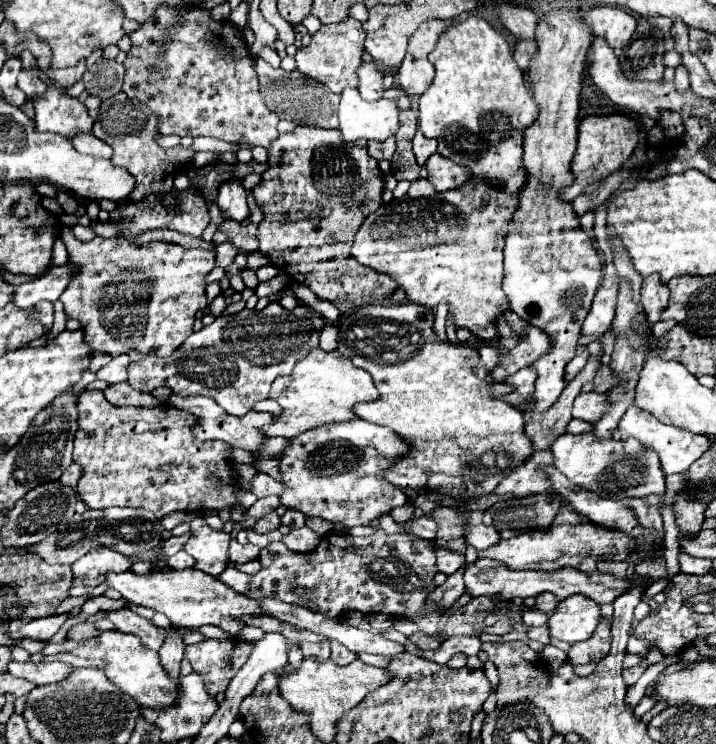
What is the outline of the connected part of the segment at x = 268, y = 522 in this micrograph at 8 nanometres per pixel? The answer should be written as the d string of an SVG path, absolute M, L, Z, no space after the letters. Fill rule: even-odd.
M273 510L273 512L269 512L269 514L265 514L265 516L259 516L259 518L255 518L255 524L251 526L255 532L259 532L259 534L263 534L263 532L269 532L269 530L275 530L275 528L279 528L279 516L277 516L277 512Z

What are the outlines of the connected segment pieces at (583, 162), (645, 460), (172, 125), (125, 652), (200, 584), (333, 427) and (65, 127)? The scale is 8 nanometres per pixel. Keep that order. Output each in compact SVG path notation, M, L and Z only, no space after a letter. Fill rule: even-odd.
M592 114L583 117L578 127L578 140L573 160L571 160L571 172L575 176L571 186L565 186L557 192L557 196L565 202L571 202L577 198L585 186L591 182L609 176L611 172L619 170L619 166L633 154L639 140L639 124L633 118L624 114Z
M563 434L553 442L551 446L553 452L553 466L563 472L575 486L581 486L585 490L597 492L597 494L609 494L609 498L633 498L633 496L649 496L665 494L665 476L659 470L659 460L651 450L643 450L639 442L629 438L627 442L617 442L617 440L607 440L607 442L597 442L591 438L591 434Z
M161 6L159 12L153 14L151 20L143 22L139 30L131 32L131 50L127 52L127 60L125 60L125 82L123 82L123 92L129 96L129 98L137 98L141 100L143 104L147 104L155 114L157 114L157 124L159 124L159 132L161 134L179 134L179 136L211 136L211 138L219 138L219 140L225 140L225 142L233 142L233 144L245 144L245 146L263 146L263 148L269 148L271 142L279 136L277 132L277 124L279 124L279 118L267 110L267 106L263 104L263 98L257 96L257 88L259 88L259 82L257 82L257 76L255 76L255 70L253 70L253 58L251 54L247 52L249 48L245 46L243 38L241 38L241 32L227 20L211 20L209 16L209 10L171 10L169 6Z
M117 630L101 632L99 636L87 638L85 642L79 644L77 650L71 654L81 656L81 658L91 658L91 660L103 660L103 672L105 676L123 692L129 694L139 706L143 708L163 708L171 706L179 694L179 684L171 682L167 678L167 672L163 670L157 652L147 650L137 636L133 634L121 634Z
M195 568L175 572L175 570L151 570L143 576L135 572L121 572L121 574L107 574L105 578L107 586L117 590L127 602L151 608L155 612L165 614L173 626L203 626L203 624L215 624L229 632L231 636L237 636L237 632L245 626L241 616L259 616L259 604L243 594L233 592L229 586L219 582L215 576L207 576Z
M359 418L345 420L345 422L331 422L331 424L323 424L307 432L301 432L295 438L287 440L285 450L279 456L279 472L281 472L281 484L283 484L283 492L279 496L281 504L285 508L299 510L309 518L323 518L333 524L339 522L347 528L369 526L371 520L407 502L407 496L401 492L401 488L395 488L393 484L385 482L381 474L387 466L391 466L391 462L399 454L405 454L405 452L407 452L407 444L393 430L387 430L383 426L377 426Z
M49 86L47 94L33 100L35 104L35 130L53 132L69 136L73 130L83 134L91 132L93 118L87 108L77 100L65 94L59 86Z

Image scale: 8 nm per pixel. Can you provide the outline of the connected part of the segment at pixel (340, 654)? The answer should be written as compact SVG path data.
M331 642L331 660L335 664L349 664L349 662L357 660L357 654L347 650L347 648L343 648L339 642Z

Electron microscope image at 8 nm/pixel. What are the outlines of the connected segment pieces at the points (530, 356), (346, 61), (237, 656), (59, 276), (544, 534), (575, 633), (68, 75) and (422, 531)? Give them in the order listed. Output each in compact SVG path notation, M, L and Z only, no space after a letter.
M529 326L523 336L517 336L517 346L507 350L501 356L499 364L489 372L491 378L497 382L503 382L507 376L515 374L517 370L535 362L535 358L543 356L547 352L547 346L551 346L547 334L543 334L543 330L535 326Z
M345 18L337 24L325 24L311 36L311 44L301 46L297 50L297 54L295 54L297 70L301 74L325 84L331 92L341 94L343 88L357 86L355 70L361 64L363 40L365 40L365 30L361 28L361 22L357 22L355 18Z
M231 638L203 640L199 644L187 646L185 652L193 670L199 672L207 682L209 694L215 696L227 688L227 682L237 674L239 666L243 666L249 650L251 642Z
M67 264L65 266L53 266L49 270L49 274L37 276L25 284L15 286L11 302L19 308L31 308L41 300L55 302L55 300L59 300L59 296L67 288L69 280L71 280L71 276L67 276Z
M571 508L557 514L555 522L547 530L523 532L509 540L499 540L487 550L479 550L479 558L491 558L503 562L509 570L559 570L565 566L579 568L583 572L593 572L595 564L603 560L625 560L633 550L635 540L625 538L625 534L615 534L615 530L603 530L601 526L591 524L587 518L575 514Z
M581 594L569 596L559 602L559 606L549 616L549 634L557 640L575 644L591 638L599 624L599 606Z
M79 60L79 64L75 64L73 68L63 68L63 70L47 70L47 76L51 80L55 80L59 86L63 88L69 88L77 82L81 82L83 74L85 74L87 66L85 66L85 60Z
M421 516L421 518L411 518L403 524L399 524L401 528L405 528L409 534L415 534L419 538L425 538L425 540L433 540L435 538L435 532L437 532L437 524L427 518L427 516Z

